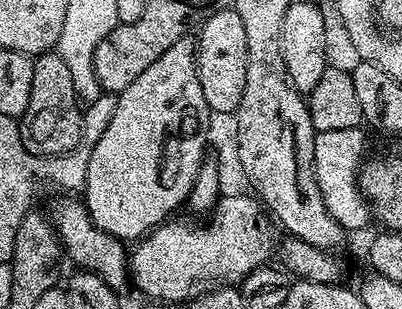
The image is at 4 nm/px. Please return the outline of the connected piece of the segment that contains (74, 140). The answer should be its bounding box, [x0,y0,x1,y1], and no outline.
[18,51,85,157]

